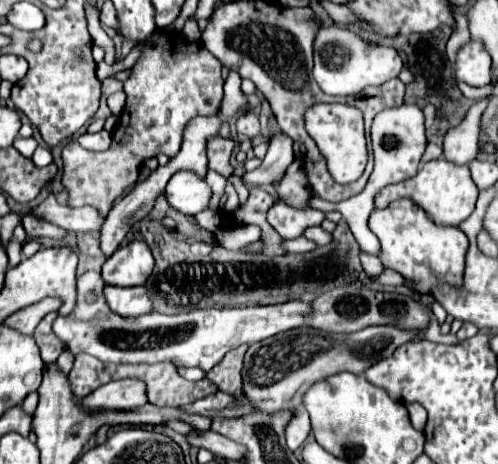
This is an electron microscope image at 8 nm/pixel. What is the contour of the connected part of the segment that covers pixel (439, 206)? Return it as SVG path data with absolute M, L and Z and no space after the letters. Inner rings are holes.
M441 156L437 160L425 162L413 178L407 178L399 184L389 184L387 188L383 188L379 192L379 196L375 196L375 206L377 208L387 208L391 202L395 202L399 198L411 198L417 206L421 206L427 212L427 216L435 224L457 226L473 212L477 194L479 194L479 190L477 190L475 182L471 180L469 168L467 166L457 166L457 164L453 164L453 162L449 162Z

